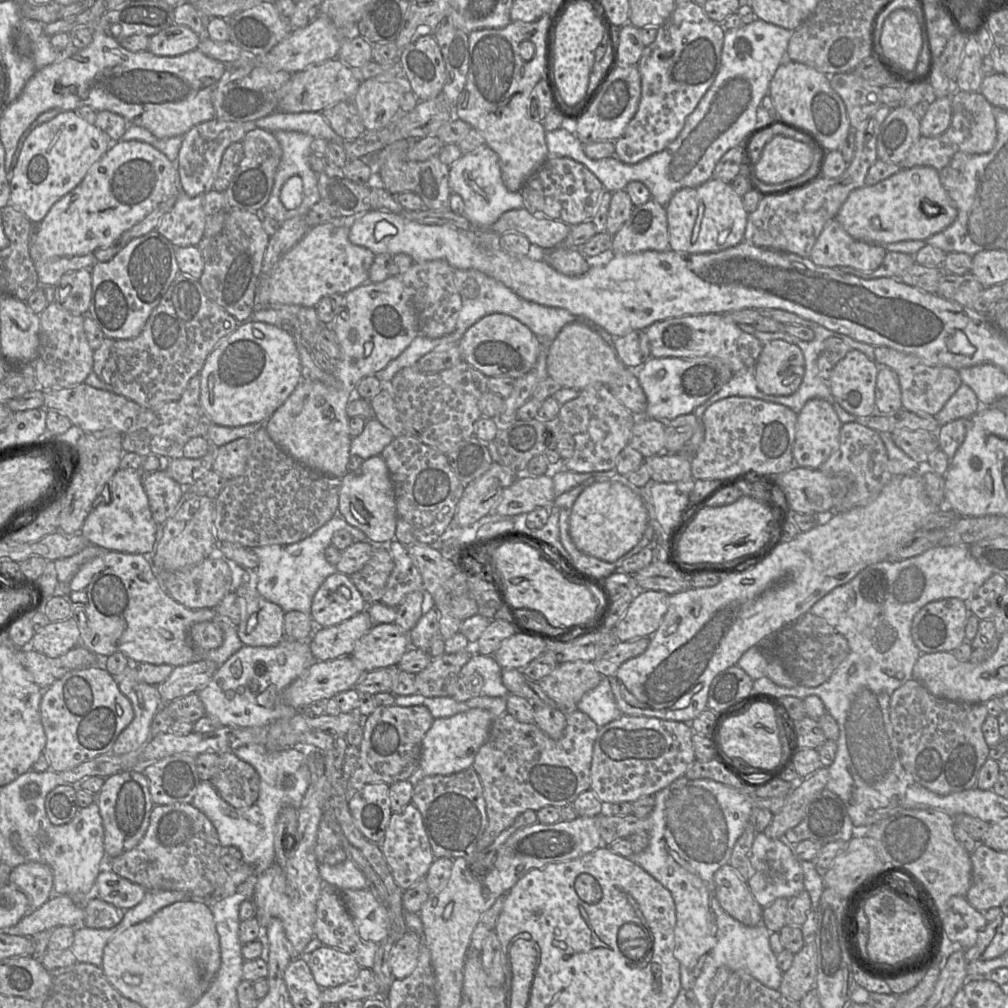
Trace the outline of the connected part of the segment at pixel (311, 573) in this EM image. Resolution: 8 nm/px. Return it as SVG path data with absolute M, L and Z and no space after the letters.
M336 514L309 537L290 545L268 545L251 548L259 559L256 569L257 591L267 601L277 604L287 613L300 611L311 615L312 600L327 577L337 573L335 566L325 558L325 550L331 546L333 534L346 530L355 542L368 542L368 537L359 529L349 525L343 517Z

